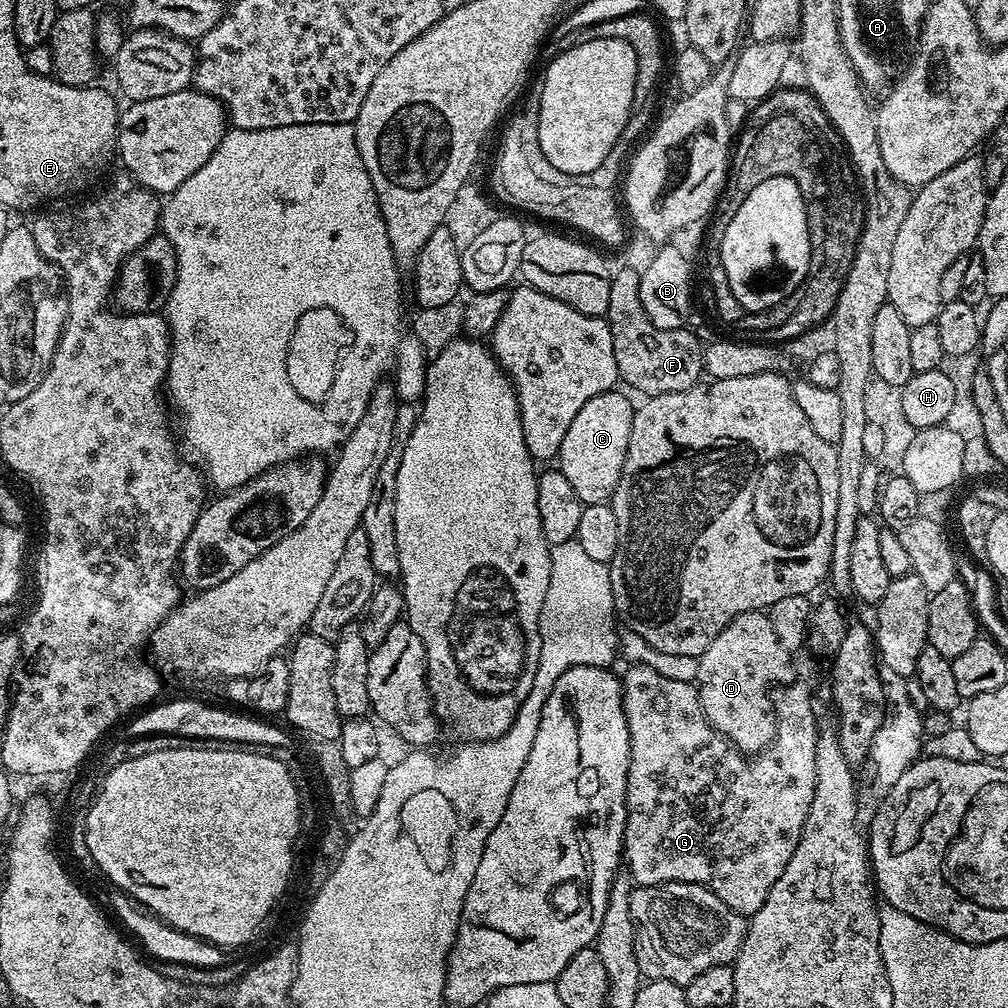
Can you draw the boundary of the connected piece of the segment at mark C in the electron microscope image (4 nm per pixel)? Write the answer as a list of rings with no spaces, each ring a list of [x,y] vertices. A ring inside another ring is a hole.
[[[613,390],[590,398],[590,402],[578,410],[574,422],[570,422],[570,430],[566,430],[566,438],[562,438],[558,470],[566,474],[570,486],[574,486],[574,494],[578,494],[584,505],[611,501],[626,462],[633,411],[634,404],[620,390]]]

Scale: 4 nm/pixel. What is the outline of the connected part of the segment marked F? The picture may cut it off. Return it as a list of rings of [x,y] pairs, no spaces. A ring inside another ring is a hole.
[[[623,265],[613,273],[609,305],[604,319],[610,326],[614,358],[620,380],[642,396],[677,393],[701,383],[705,375],[702,340],[687,327],[658,328],[650,321],[640,298],[640,272],[637,267]]]

